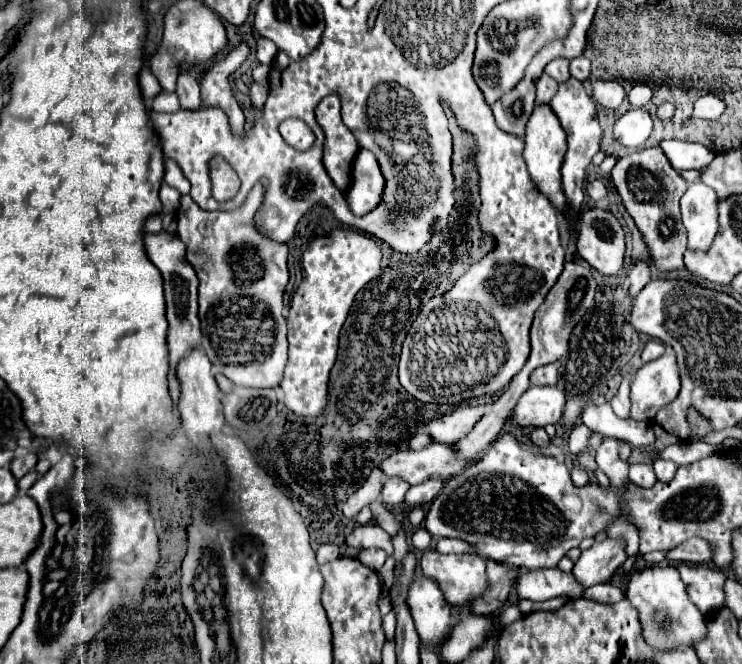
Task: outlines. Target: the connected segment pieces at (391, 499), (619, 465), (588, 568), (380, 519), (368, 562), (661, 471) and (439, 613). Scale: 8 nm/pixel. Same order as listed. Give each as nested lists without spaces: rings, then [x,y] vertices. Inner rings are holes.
[[[398,477],[386,479],[384,487],[382,487],[382,501],[386,505],[392,505],[392,507],[400,505],[404,501],[404,495],[408,489],[410,489],[410,485],[406,481],[400,481]]]
[[[602,437],[602,445],[596,451],[596,463],[598,467],[608,475],[610,485],[616,489],[622,489],[630,483],[628,479],[628,463],[620,459],[620,439],[616,437]]]
[[[606,537],[604,541],[596,541],[590,549],[582,551],[580,559],[574,563],[574,577],[584,587],[606,583],[614,575],[614,571],[628,559],[624,547],[624,539]]]
[[[374,501],[374,503],[370,505],[370,511],[372,511],[372,521],[374,521],[378,527],[382,527],[384,531],[388,531],[387,533],[391,536],[391,539],[393,539],[401,528],[401,524],[394,519],[392,509],[388,509],[388,507],[386,507],[384,503],[380,503],[380,501]]]
[[[368,547],[368,549],[362,549],[362,551],[358,553],[358,559],[360,559],[366,567],[378,571],[378,569],[384,565],[384,561],[386,561],[386,553],[384,553],[382,549]]]
[[[656,459],[652,467],[654,467],[654,473],[656,473],[656,479],[658,481],[670,481],[674,477],[676,469],[678,469],[676,463],[666,461],[666,459]]]
[[[416,573],[408,591],[408,605],[422,643],[442,645],[450,635],[452,615],[438,583]]]

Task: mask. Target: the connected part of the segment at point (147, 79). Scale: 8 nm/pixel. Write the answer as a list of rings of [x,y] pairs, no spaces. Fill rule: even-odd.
[[[144,67],[144,69],[142,69],[142,73],[140,73],[140,87],[142,87],[144,99],[146,99],[146,103],[148,103],[148,105],[150,105],[150,103],[152,103],[152,99],[162,91],[162,87],[160,87],[158,79],[152,75],[152,71],[150,71],[148,67]]]

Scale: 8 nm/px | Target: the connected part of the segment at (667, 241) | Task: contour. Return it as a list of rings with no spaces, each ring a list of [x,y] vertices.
[[[650,147],[618,159],[610,179],[642,235],[652,265],[660,271],[680,269],[686,251],[686,229],[682,225],[678,201],[686,191],[686,181],[676,169],[672,169],[664,151],[660,147]]]

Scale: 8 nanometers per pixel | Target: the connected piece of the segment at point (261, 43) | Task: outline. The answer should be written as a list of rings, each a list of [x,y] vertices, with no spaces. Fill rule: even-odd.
[[[260,37],[260,39],[256,41],[255,55],[256,59],[258,59],[262,65],[272,65],[276,53],[278,53],[278,49],[276,49],[276,45],[274,45],[272,41],[268,41],[268,39],[264,39],[264,37]]]

